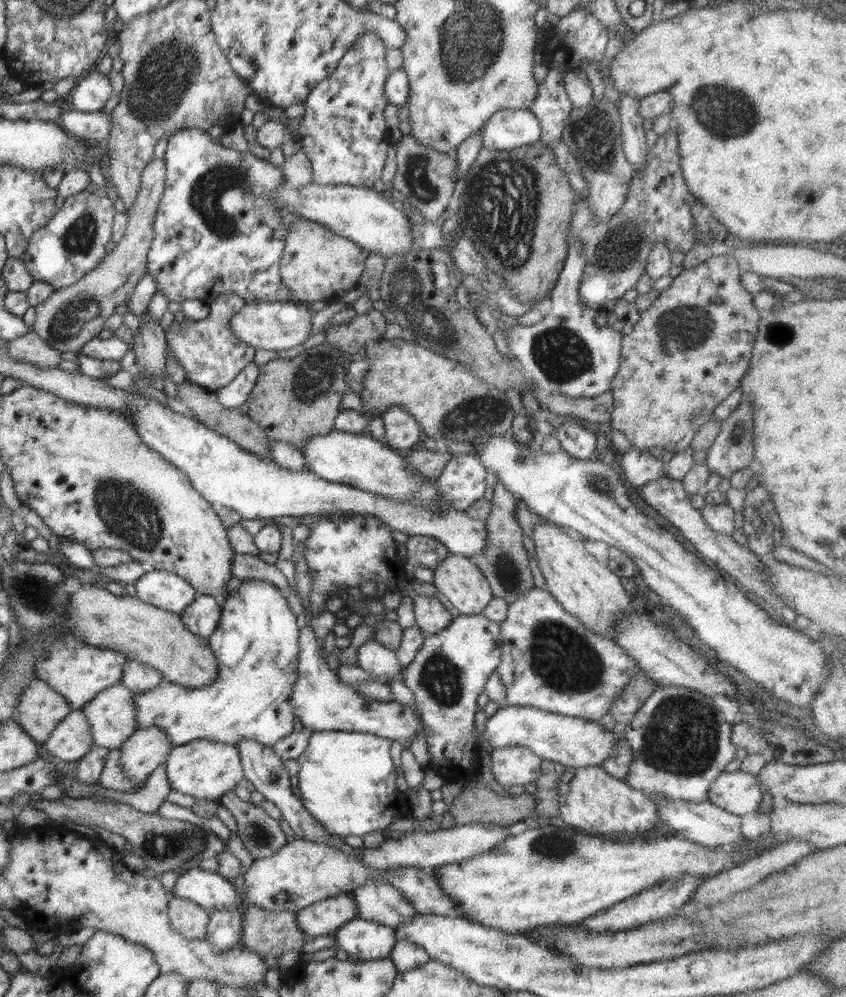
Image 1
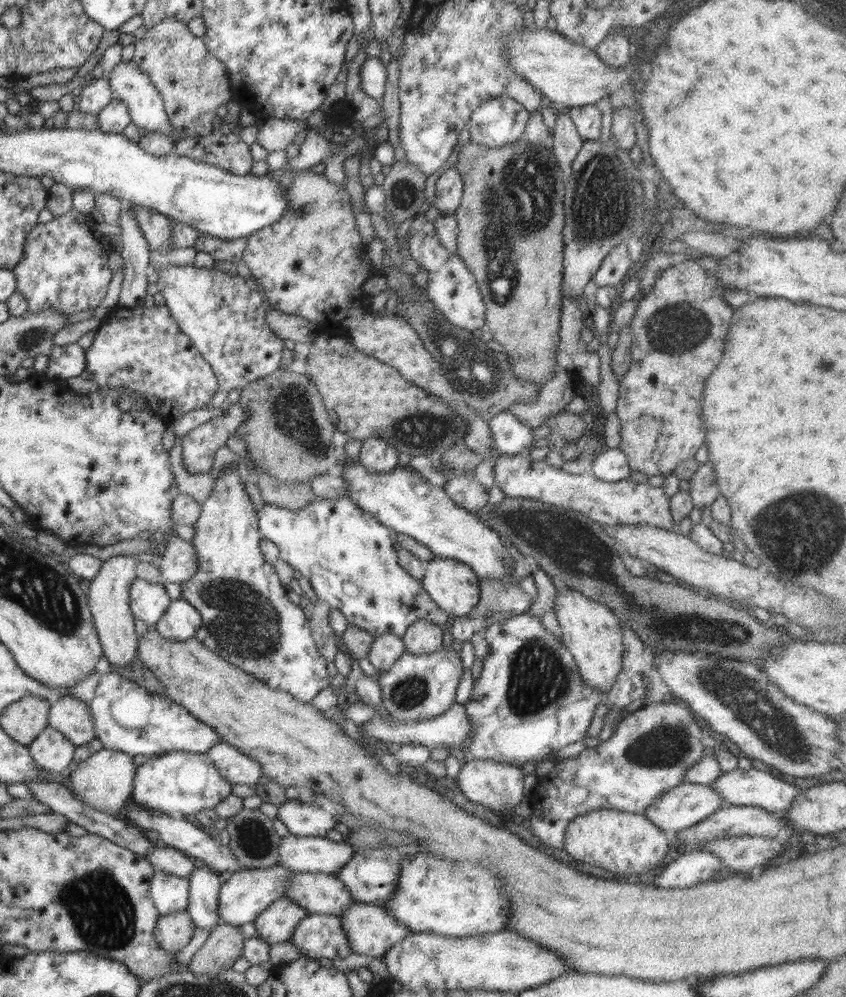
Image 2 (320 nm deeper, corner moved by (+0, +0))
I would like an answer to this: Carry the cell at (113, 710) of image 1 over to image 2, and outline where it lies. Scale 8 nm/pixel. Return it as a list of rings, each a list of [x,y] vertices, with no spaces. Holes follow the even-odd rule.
[[[65,694],[51,702],[48,727],[59,730],[75,746],[86,744],[96,736],[93,718],[83,700]]]

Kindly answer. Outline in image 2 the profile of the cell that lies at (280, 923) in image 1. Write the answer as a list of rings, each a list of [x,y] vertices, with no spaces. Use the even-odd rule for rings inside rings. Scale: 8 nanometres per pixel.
[[[220,923],[211,930],[208,940],[206,940],[206,943],[192,956],[187,968],[196,976],[210,976],[218,974],[220,971],[230,970],[234,961],[238,956],[241,956],[246,940],[248,939],[245,939],[242,935],[240,927],[232,927],[232,925]]]

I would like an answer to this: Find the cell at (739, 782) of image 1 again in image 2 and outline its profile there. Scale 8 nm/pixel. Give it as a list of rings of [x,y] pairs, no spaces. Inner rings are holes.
[[[682,782],[669,791],[659,794],[656,803],[646,807],[642,813],[648,817],[648,820],[656,824],[660,830],[673,834],[685,828],[690,828],[726,805],[722,795],[710,788],[709,785]]]

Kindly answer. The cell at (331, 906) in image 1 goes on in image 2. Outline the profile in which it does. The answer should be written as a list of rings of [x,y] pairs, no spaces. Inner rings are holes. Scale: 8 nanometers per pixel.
[[[288,898],[272,902],[254,921],[256,932],[260,935],[259,939],[270,946],[289,941],[301,920],[310,915],[307,911]]]

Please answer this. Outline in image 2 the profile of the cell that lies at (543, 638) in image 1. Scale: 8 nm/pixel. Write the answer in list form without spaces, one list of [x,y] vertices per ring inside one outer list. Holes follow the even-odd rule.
[[[527,613],[512,615],[502,623],[492,623],[483,632],[483,635],[489,646],[489,651],[487,652],[487,657],[484,657],[482,660],[484,662],[484,668],[480,677],[473,682],[471,698],[463,705],[469,716],[469,721],[473,726],[469,739],[463,742],[463,747],[461,748],[462,752],[465,752],[464,758],[467,761],[474,758],[478,760],[488,758],[499,761],[502,764],[516,764],[521,766],[525,762],[530,762],[530,760],[542,761],[547,755],[556,753],[561,748],[568,746],[568,744],[574,744],[574,742],[586,738],[586,730],[590,726],[590,722],[594,716],[594,710],[596,710],[600,702],[606,700],[606,694],[584,684],[581,674],[578,673],[576,660],[574,660],[572,653],[565,647],[565,643],[561,639],[556,638],[553,633],[546,630],[541,623],[541,619],[535,617],[532,613],[530,615],[527,615]]]

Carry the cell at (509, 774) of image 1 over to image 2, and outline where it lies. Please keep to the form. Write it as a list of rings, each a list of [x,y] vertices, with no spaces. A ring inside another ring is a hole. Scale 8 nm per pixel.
[[[474,758],[461,766],[455,779],[458,780],[462,794],[470,802],[482,804],[496,813],[511,814],[514,807],[524,798],[524,777],[521,766],[516,764],[502,764],[488,758],[484,760]]]

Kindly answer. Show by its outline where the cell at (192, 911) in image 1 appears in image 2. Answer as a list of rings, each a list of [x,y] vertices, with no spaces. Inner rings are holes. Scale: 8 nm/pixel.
[[[186,910],[166,916],[160,915],[153,930],[154,938],[160,948],[163,948],[168,954],[176,955],[189,944],[195,928]]]

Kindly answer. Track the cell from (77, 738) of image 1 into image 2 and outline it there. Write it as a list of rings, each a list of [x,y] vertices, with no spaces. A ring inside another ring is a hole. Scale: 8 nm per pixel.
[[[51,726],[46,727],[27,747],[37,767],[51,774],[66,773],[75,751],[75,744]]]

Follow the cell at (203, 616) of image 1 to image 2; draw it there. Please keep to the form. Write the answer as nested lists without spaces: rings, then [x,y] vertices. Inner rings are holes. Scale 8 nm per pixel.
[[[187,600],[170,603],[167,611],[155,624],[155,629],[168,640],[184,641],[192,638],[202,624],[200,613]]]

